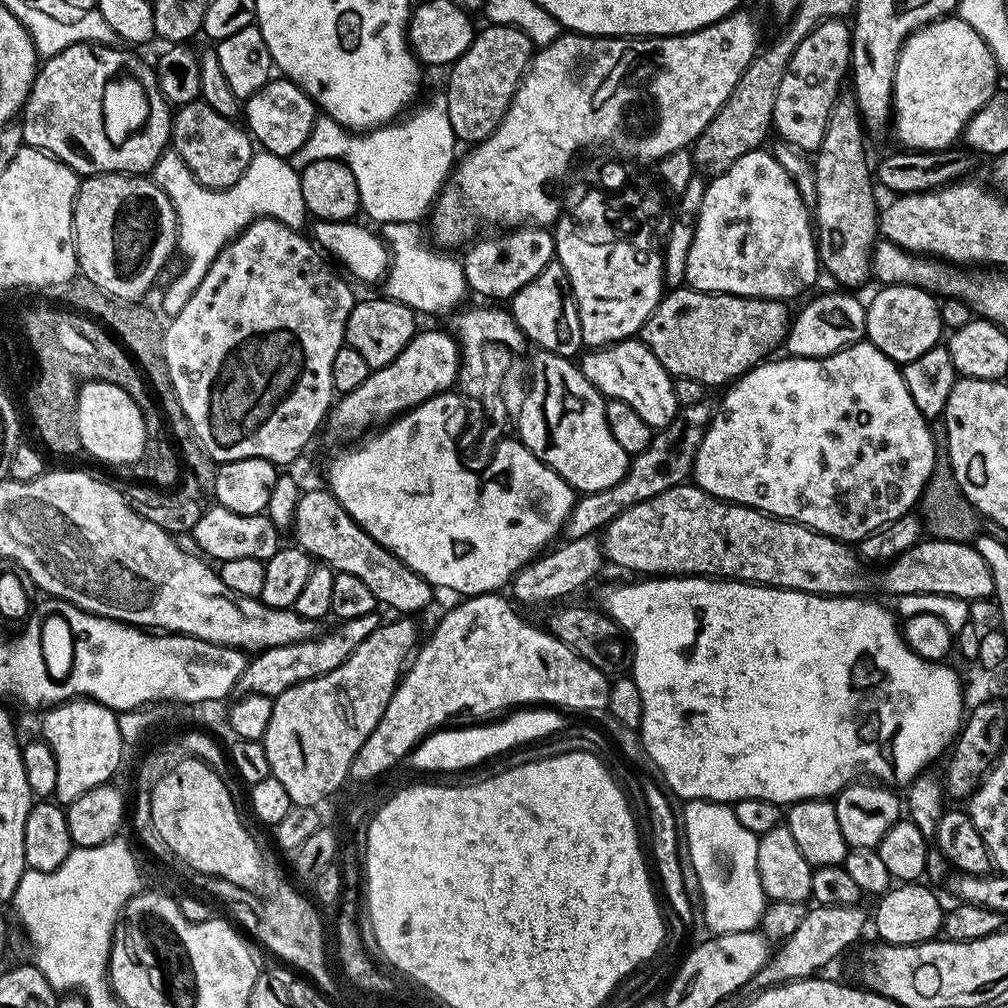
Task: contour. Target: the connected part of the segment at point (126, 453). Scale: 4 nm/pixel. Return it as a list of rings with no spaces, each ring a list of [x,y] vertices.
[[[90,380],[76,396],[76,429],[81,449],[108,464],[135,465],[148,449],[148,431],[135,396],[105,380]]]

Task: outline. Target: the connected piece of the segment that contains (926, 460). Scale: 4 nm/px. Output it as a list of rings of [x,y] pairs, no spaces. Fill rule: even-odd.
[[[857,342],[822,358],[802,358],[785,355],[784,360],[769,358],[754,368],[748,369],[739,380],[727,389],[724,401],[713,411],[712,421],[705,431],[697,456],[693,460],[691,479],[696,487],[706,490],[719,500],[727,500],[729,504],[744,504],[747,508],[756,508],[767,516],[776,516],[779,520],[792,520],[796,524],[804,524],[816,532],[832,536],[845,542],[865,540],[872,532],[885,528],[898,518],[909,515],[919,505],[920,496],[924,493],[926,482],[936,468],[938,449],[932,441],[932,432],[928,429],[929,421],[914,406],[914,398],[910,398],[910,390],[906,390],[904,373],[901,365],[886,358],[878,346],[867,342]]]

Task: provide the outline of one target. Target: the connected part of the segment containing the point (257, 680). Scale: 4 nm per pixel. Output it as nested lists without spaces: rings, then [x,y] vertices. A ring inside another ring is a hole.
[[[376,612],[366,614],[362,618],[354,618],[337,623],[335,626],[336,633],[333,636],[313,635],[310,640],[303,640],[297,644],[287,644],[286,646],[274,646],[257,651],[251,657],[246,666],[246,670],[242,674],[238,685],[241,693],[262,694],[275,698],[278,694],[282,694],[282,690],[286,690],[290,686],[298,686],[298,682],[306,682],[310,678],[318,678],[322,674],[330,674],[330,670],[334,670],[338,666],[342,666],[342,662],[346,662],[346,658],[350,658],[353,652],[364,639],[371,634],[375,628],[379,628],[382,620],[378,618]]]

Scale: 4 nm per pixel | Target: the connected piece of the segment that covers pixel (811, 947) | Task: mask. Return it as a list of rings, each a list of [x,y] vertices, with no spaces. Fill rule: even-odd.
[[[859,903],[850,906],[812,906],[806,918],[802,918],[794,934],[783,937],[780,950],[769,957],[766,966],[758,970],[754,984],[757,989],[773,988],[779,984],[789,984],[795,980],[806,980],[815,977],[831,960],[836,960],[851,944],[860,940],[864,927],[869,927],[870,916],[860,909]],[[784,944],[784,945],[783,945]]]

